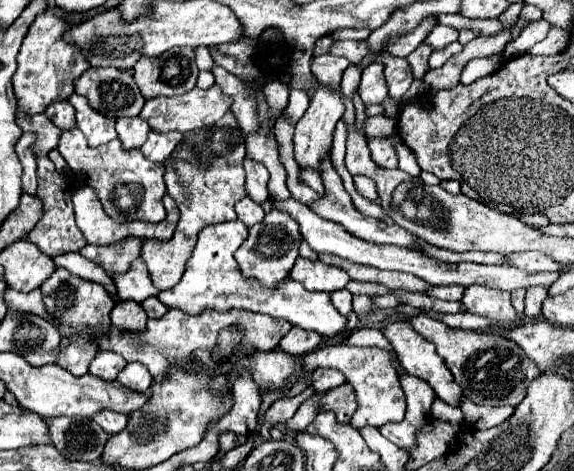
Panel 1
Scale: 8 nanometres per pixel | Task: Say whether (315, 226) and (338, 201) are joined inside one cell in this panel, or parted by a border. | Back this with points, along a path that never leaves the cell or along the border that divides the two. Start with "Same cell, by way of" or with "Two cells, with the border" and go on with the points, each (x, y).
Two cells, with the border (308, 205), (315, 213), (323, 216), (323, 219), (343, 225), (351, 235), (359, 239), (370, 241), (371, 243), (400, 245), (403, 248)

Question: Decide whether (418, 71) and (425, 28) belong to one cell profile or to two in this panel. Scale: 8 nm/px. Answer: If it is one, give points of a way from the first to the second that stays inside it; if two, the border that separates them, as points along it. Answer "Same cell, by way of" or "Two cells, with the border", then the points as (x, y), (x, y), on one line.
Two cells, with the border (407, 58), (413, 51), (415, 51), (415, 49), (417, 49), (417, 47), (422, 42), (425, 42)

